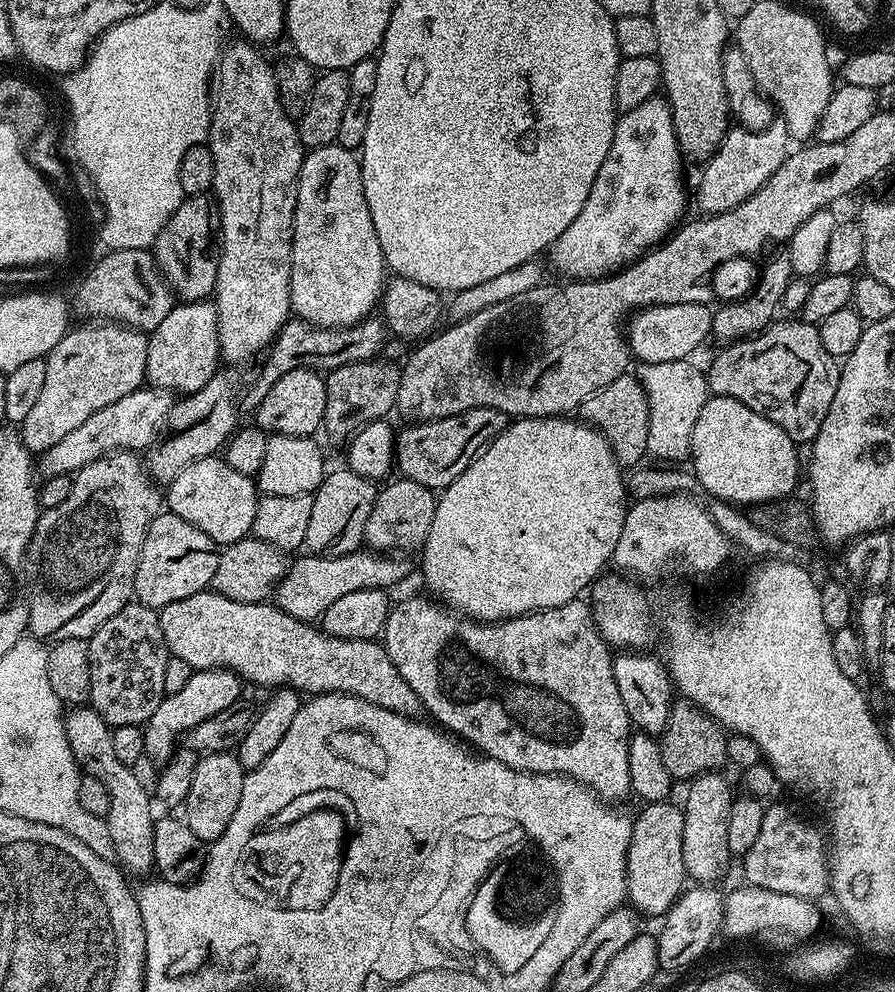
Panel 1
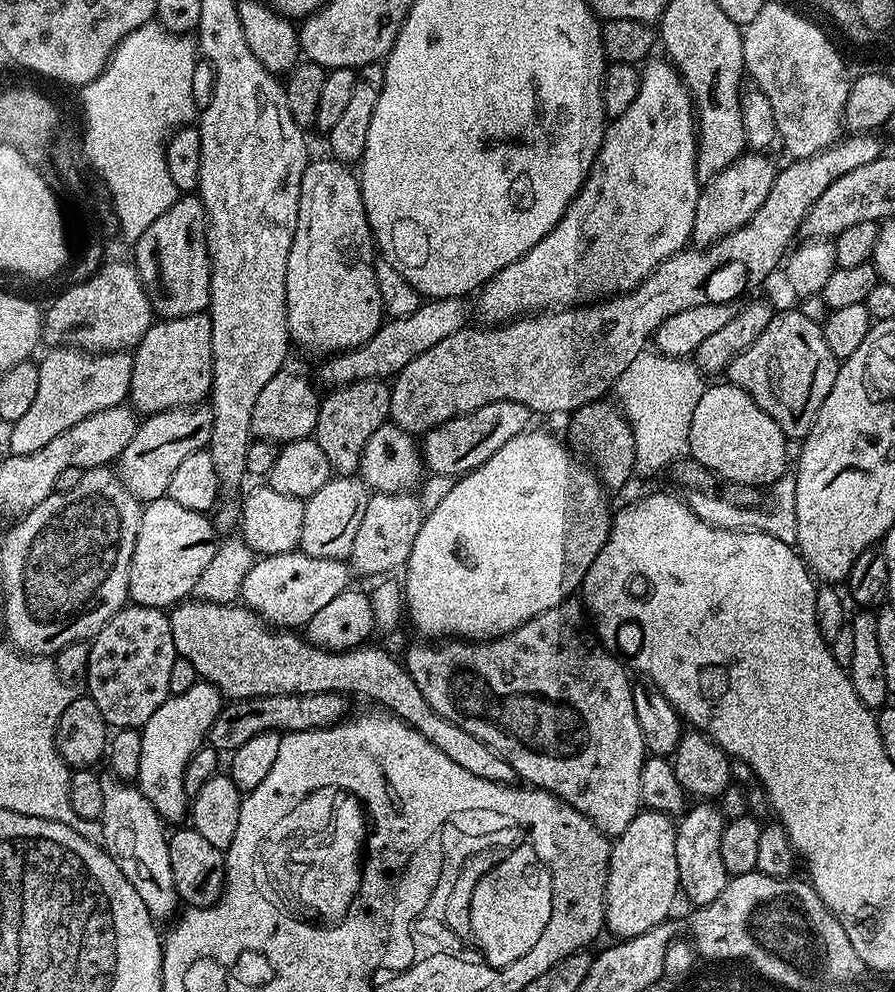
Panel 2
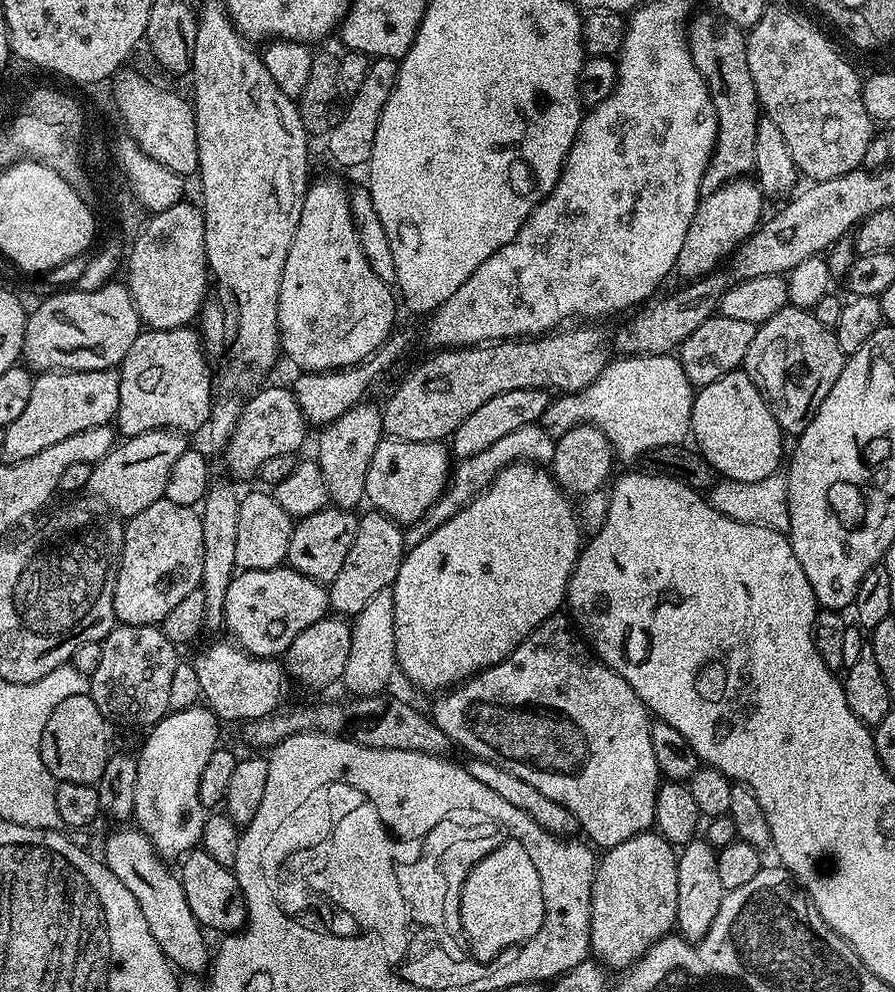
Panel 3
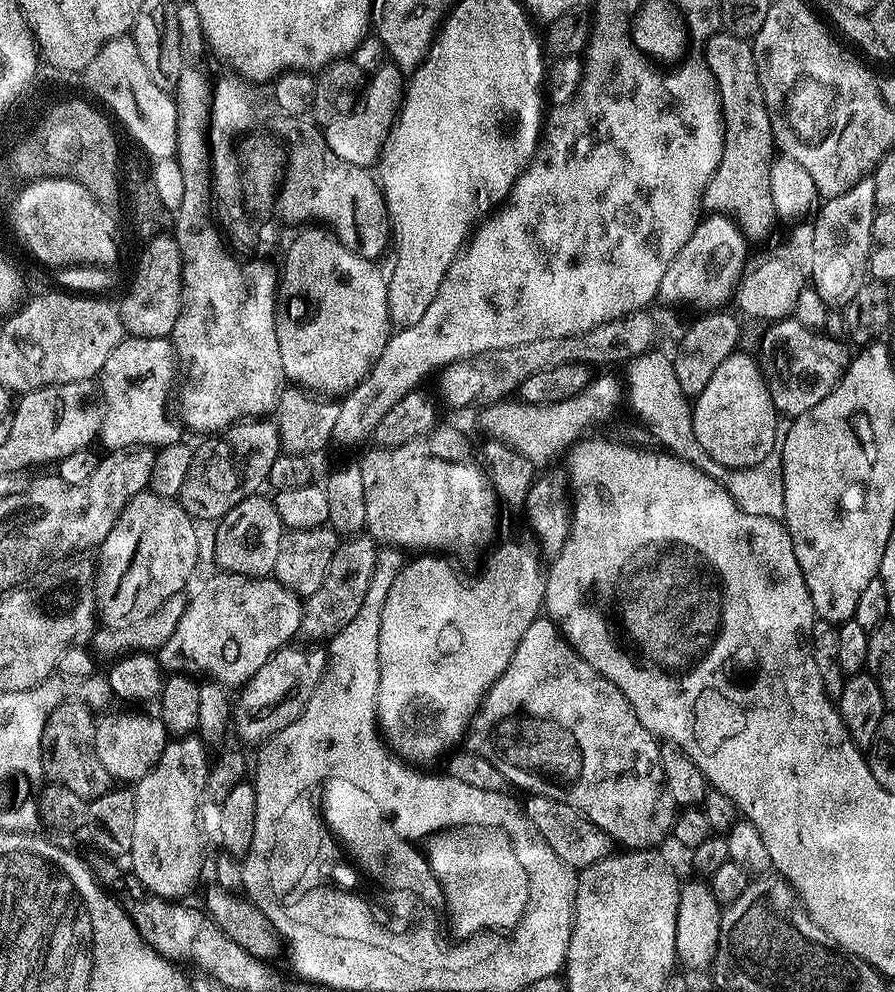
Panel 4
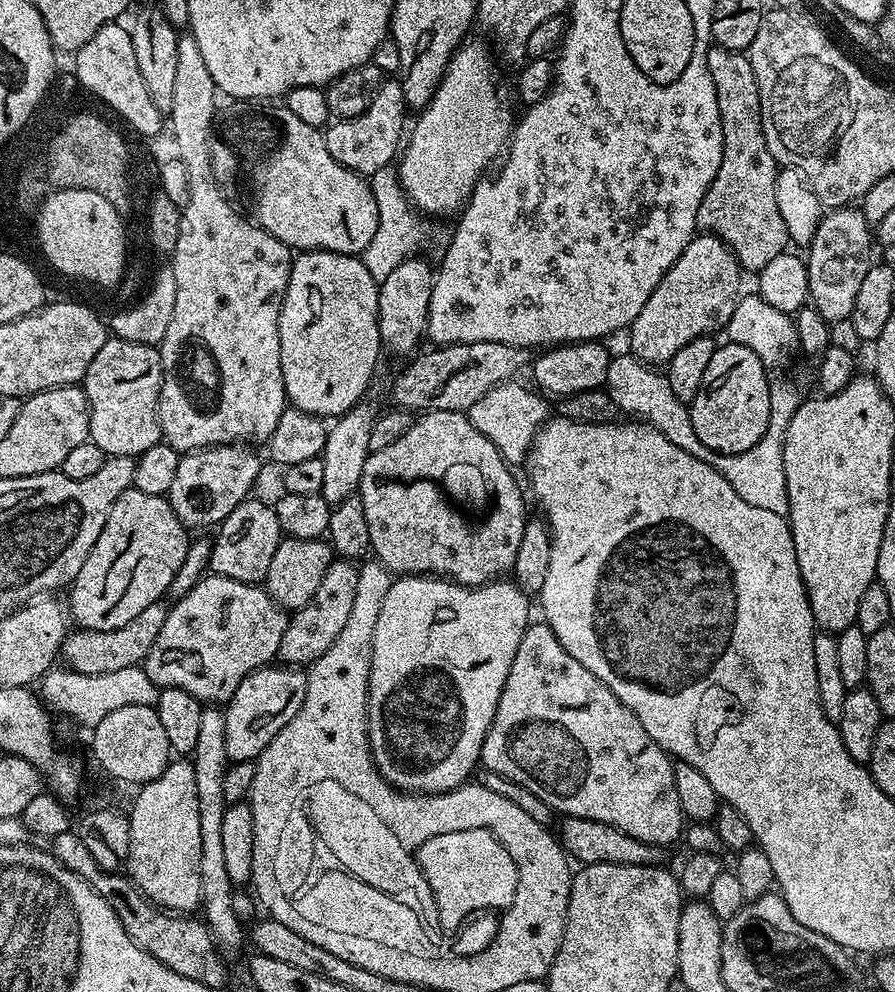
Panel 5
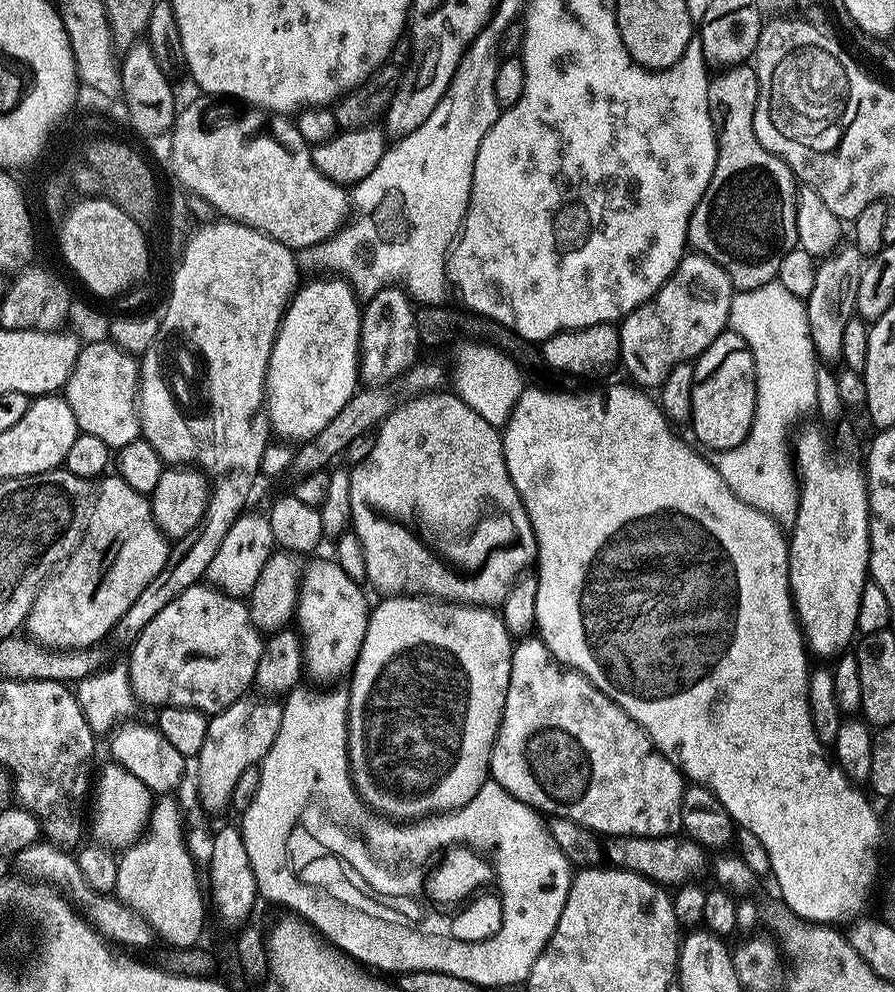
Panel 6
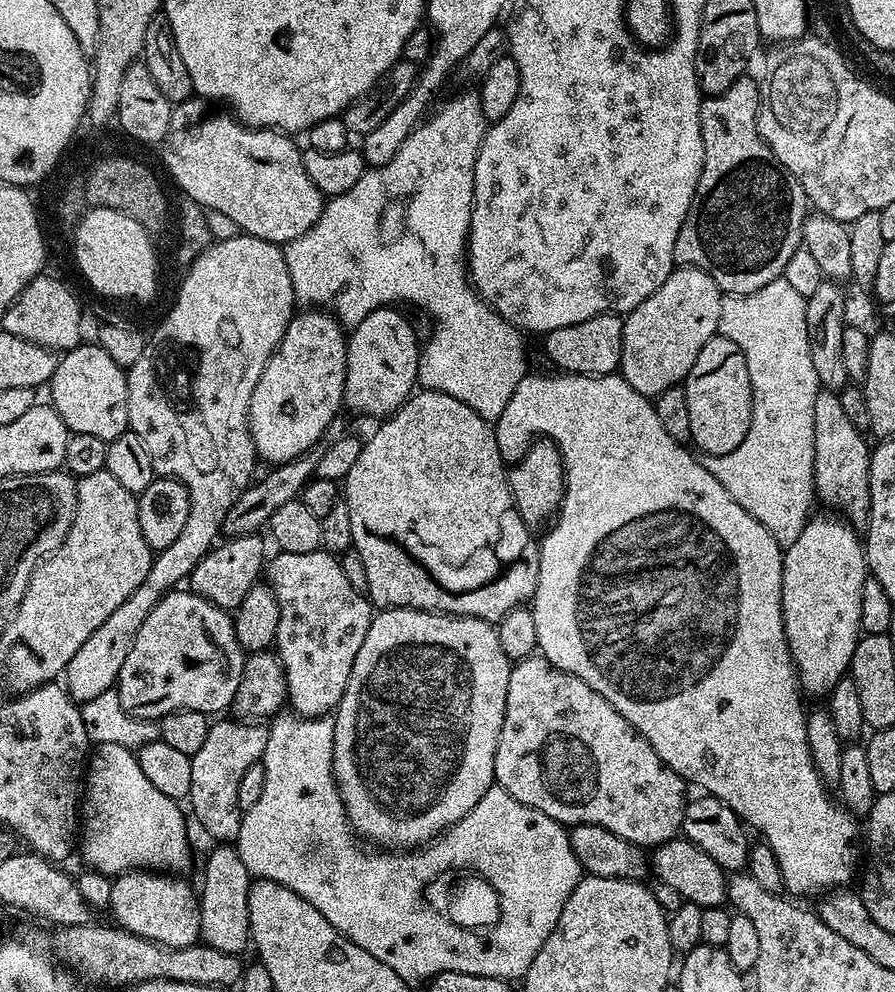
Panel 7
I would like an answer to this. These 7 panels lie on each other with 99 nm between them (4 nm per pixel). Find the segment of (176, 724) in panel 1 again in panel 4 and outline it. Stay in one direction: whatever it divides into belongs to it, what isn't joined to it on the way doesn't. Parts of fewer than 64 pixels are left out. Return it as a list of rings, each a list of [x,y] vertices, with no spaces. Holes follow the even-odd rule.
[[[189,734],[167,741],[151,769],[134,784],[134,838],[130,853],[130,871],[154,894],[164,900],[179,901],[196,884],[204,868],[204,841],[206,835],[201,824],[201,805],[206,800],[210,757],[204,740]]]

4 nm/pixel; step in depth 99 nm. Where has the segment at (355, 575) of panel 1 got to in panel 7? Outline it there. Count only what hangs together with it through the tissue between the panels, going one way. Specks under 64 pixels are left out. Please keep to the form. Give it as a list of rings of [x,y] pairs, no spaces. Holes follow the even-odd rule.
[[[173,590],[169,592],[168,595],[160,599],[158,606],[154,606],[154,610],[150,610],[146,622],[142,622],[142,630],[138,630],[138,638],[134,638],[134,646],[130,646],[130,654],[126,654],[126,662],[122,662],[120,676],[116,679],[114,691],[118,694],[122,702],[122,708],[140,720],[155,720],[159,722],[166,714],[177,712],[183,708],[186,710],[198,710],[205,714],[220,712],[223,708],[225,710],[231,709],[234,702],[234,694],[238,694],[238,682],[242,682],[246,653],[236,637],[236,625],[233,617],[225,609],[214,606],[214,602],[202,598],[197,592],[191,590],[180,591]]]

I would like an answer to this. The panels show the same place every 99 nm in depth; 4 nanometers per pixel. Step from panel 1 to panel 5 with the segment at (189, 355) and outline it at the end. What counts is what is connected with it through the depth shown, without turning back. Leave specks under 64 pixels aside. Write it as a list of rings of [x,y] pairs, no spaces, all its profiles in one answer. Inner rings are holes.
[[[109,338],[102,350],[94,356],[84,375],[82,387],[88,399],[88,434],[95,444],[102,446],[105,457],[140,456],[150,446],[161,443],[162,433],[156,407],[160,401],[160,383],[164,380],[164,367],[160,365],[159,347],[138,342]]]

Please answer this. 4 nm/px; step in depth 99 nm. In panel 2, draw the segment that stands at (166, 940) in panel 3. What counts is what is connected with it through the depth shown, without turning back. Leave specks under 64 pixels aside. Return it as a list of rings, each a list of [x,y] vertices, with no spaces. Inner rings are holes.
[[[128,782],[113,784],[113,788],[108,786],[104,789],[102,814],[98,821],[101,836],[99,839],[108,857],[116,863],[118,870],[122,870],[126,882],[130,882],[130,886],[138,890],[138,898],[146,902],[149,914],[157,921],[163,922],[167,916],[175,917],[178,912],[174,874],[170,871],[169,833],[164,832],[165,821],[161,820],[139,787]]]

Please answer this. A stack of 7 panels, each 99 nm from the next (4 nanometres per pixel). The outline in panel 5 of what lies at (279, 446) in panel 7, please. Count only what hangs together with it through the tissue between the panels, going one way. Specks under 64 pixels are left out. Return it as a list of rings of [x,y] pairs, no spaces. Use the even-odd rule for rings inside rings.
[[[304,250],[293,259],[278,322],[284,394],[291,407],[312,416],[339,418],[361,403],[376,372],[376,359],[382,353],[378,330],[379,293],[377,277],[370,274],[359,255]]]

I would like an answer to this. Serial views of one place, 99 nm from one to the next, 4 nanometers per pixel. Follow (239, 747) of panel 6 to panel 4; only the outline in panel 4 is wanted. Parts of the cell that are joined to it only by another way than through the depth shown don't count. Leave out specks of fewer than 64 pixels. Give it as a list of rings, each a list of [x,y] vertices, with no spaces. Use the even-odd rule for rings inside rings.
[[[285,646],[276,651],[243,685],[240,701],[234,704],[234,726],[240,731],[244,740],[256,740],[263,742],[269,740],[278,730],[290,726],[294,718],[302,714],[306,702],[310,702],[310,694],[318,686],[324,672],[328,669],[329,653],[320,646],[308,646],[312,648],[292,648]]]

